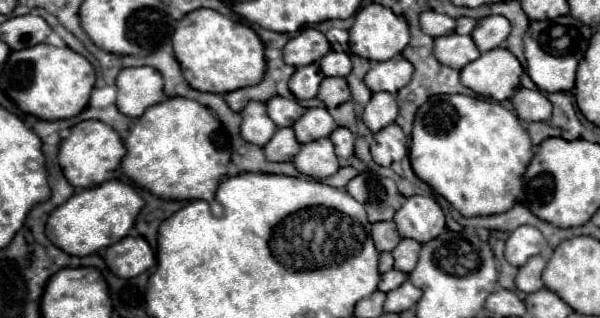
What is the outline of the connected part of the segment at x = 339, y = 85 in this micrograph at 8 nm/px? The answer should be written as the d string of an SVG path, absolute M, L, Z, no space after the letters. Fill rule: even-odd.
M323 78L317 98L323 100L327 108L335 108L335 106L351 100L351 92L349 92L345 78Z

